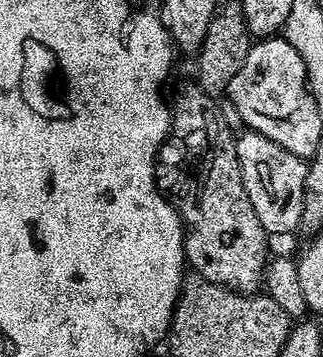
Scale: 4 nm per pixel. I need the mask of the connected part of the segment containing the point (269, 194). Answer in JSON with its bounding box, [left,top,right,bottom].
[235,130,307,236]

